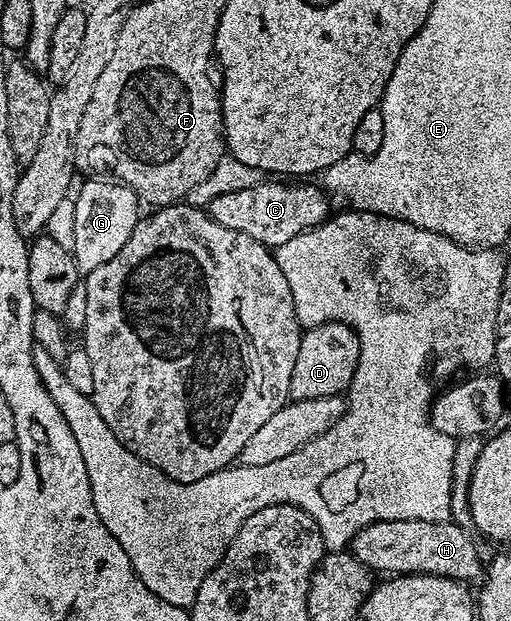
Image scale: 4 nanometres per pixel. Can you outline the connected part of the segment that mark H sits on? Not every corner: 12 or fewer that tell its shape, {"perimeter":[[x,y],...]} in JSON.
{"perimeter":[[456,522],[361,529],[352,557],[372,573],[470,584],[485,564]]}

